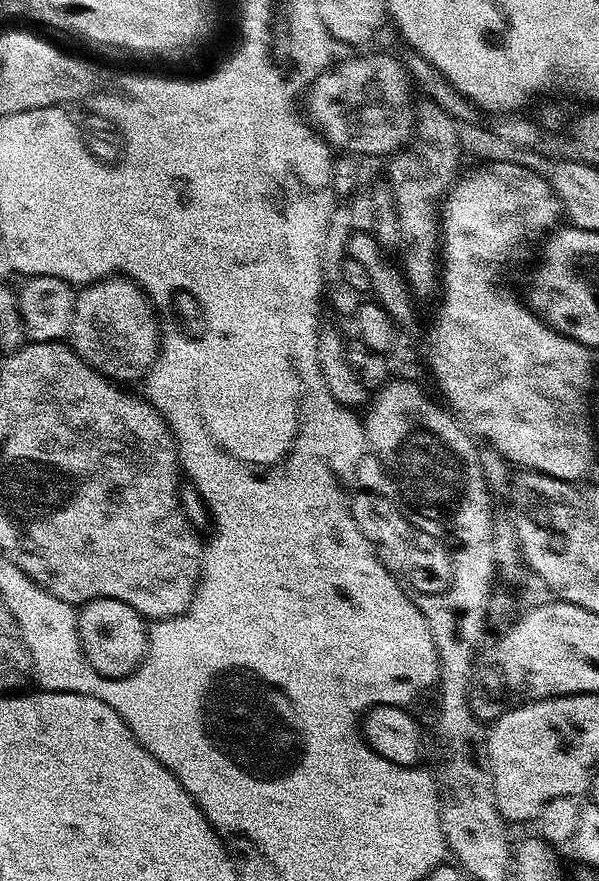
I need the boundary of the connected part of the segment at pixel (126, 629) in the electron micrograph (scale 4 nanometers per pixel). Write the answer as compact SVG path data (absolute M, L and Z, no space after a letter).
M89 600L78 612L80 648L101 676L123 678L136 671L146 651L146 624L140 613L121 600Z

